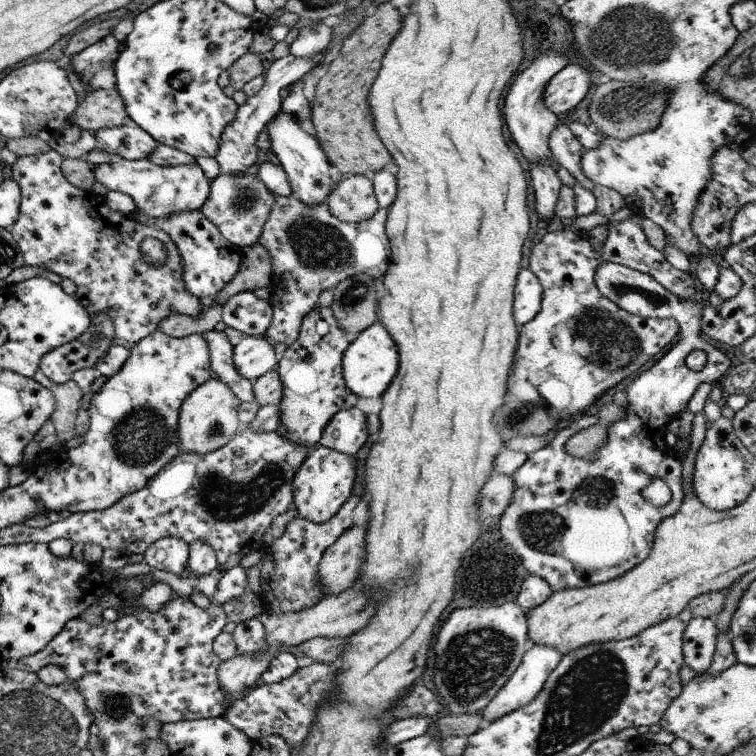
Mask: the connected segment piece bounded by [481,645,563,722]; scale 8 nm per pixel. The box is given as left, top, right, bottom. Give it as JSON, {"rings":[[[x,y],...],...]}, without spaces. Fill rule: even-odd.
{"rings":[[[534,646],[526,652],[522,662],[518,665],[516,672],[508,679],[508,682],[500,689],[500,692],[494,696],[490,704],[482,709],[482,720],[494,722],[510,712],[528,706],[532,700],[536,700],[536,696],[542,692],[549,674],[558,666],[562,660],[562,654],[556,648],[550,646]]]}

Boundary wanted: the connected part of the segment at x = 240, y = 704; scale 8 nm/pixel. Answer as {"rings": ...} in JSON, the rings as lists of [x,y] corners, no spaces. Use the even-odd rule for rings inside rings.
{"rings":[[[312,663],[296,670],[288,680],[272,684],[260,681],[253,689],[237,697],[222,717],[252,741],[276,735],[282,736],[290,746],[300,746],[310,732],[316,706],[324,700],[324,696],[328,696],[328,690],[332,688],[334,674],[336,666]]]}

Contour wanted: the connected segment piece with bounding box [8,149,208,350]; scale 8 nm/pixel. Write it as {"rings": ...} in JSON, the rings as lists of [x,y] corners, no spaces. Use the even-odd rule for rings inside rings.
{"rings":[[[50,149],[42,154],[17,158],[14,165],[8,169],[8,174],[18,182],[21,190],[20,214],[10,231],[14,240],[18,242],[26,265],[42,266],[62,278],[70,278],[76,284],[77,290],[73,294],[74,298],[88,310],[88,316],[90,316],[88,330],[81,334],[80,338],[76,338],[76,341],[90,344],[90,346],[96,342],[96,338],[100,336],[100,332],[96,332],[94,324],[92,324],[92,316],[96,312],[108,314],[108,318],[114,324],[114,345],[123,346],[126,350],[131,350],[142,338],[156,332],[160,322],[164,318],[168,318],[170,314],[200,318],[208,304],[186,290],[183,280],[182,256],[170,236],[160,228],[136,222],[136,217],[133,215],[114,212],[106,204],[105,197],[102,195],[94,193],[92,190],[80,190],[80,188],[72,186],[62,174],[62,161],[63,157],[56,150]],[[146,238],[160,240],[168,250],[166,262],[158,264],[158,268],[144,262],[140,244]]]}

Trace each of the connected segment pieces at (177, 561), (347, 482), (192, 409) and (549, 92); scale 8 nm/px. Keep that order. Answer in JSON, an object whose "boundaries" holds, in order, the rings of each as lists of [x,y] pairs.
{"boundaries":[[[[164,537],[150,544],[143,556],[152,570],[166,570],[179,575],[187,567],[189,548],[189,544],[180,538]]],[[[319,445],[307,453],[306,460],[292,480],[293,507],[306,520],[322,524],[330,520],[351,497],[356,478],[356,460],[352,455]]],[[[209,378],[202,386],[198,386],[182,403],[178,420],[178,452],[184,454],[208,454],[218,448],[224,448],[238,430],[241,422],[238,407],[241,400],[220,380]]],[[[568,63],[544,88],[544,106],[554,114],[564,114],[582,102],[590,86],[588,72],[580,64]]]]}

